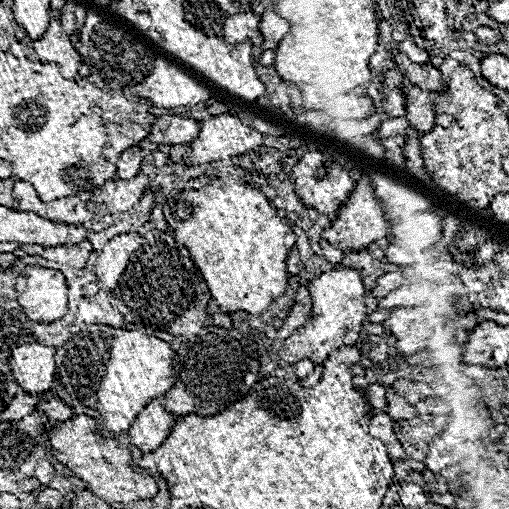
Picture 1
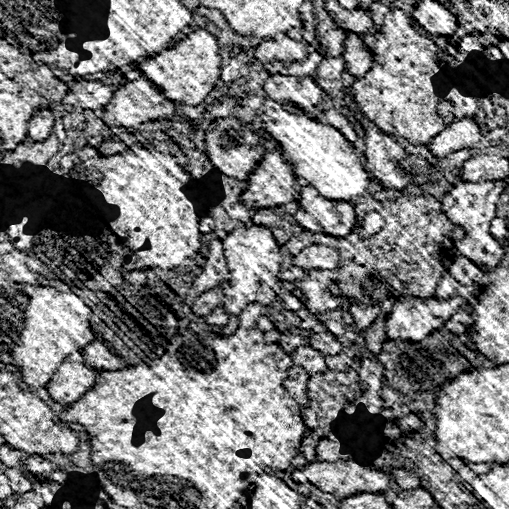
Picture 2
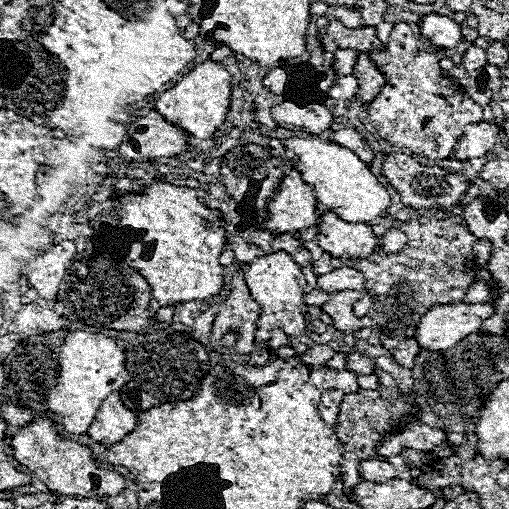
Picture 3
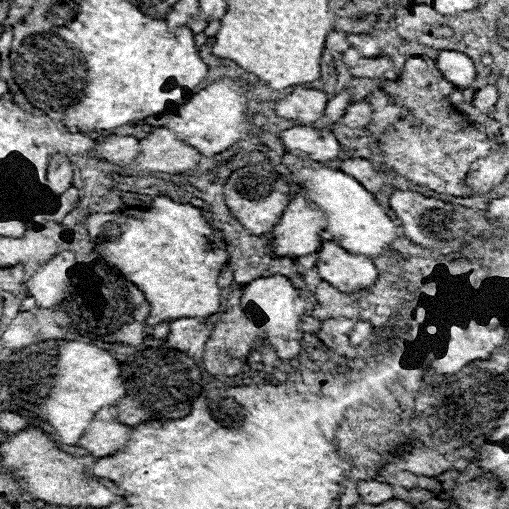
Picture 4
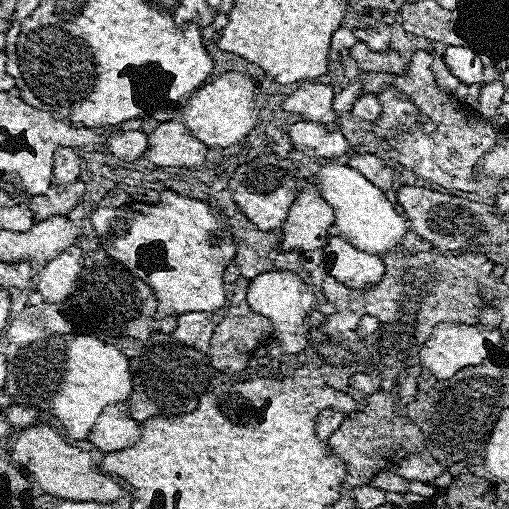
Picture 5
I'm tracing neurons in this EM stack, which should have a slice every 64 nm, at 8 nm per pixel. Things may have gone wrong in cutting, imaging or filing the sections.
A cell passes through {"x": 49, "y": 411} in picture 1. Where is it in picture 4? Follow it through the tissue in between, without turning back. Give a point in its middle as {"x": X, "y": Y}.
{"x": 13, "y": 423}

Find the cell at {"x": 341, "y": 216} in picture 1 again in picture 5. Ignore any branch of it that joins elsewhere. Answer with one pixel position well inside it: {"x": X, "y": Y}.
{"x": 306, "y": 230}

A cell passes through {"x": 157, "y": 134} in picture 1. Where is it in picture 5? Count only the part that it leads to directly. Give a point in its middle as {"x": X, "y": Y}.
{"x": 130, "y": 146}

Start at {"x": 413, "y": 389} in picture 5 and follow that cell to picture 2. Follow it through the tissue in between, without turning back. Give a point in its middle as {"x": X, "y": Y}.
{"x": 376, "y": 336}

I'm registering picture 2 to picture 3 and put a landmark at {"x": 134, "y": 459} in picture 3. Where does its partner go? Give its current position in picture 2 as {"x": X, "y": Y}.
{"x": 95, "y": 419}

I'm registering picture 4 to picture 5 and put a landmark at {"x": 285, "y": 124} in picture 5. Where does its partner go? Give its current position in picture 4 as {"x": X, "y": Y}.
{"x": 278, "y": 129}

